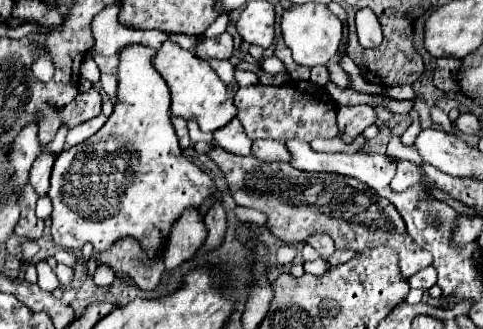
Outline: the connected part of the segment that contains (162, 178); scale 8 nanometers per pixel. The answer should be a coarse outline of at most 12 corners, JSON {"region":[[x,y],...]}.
{"region":[[121,49],[113,115],[61,151],[51,237],[165,249],[219,201],[179,149],[155,49]]}

